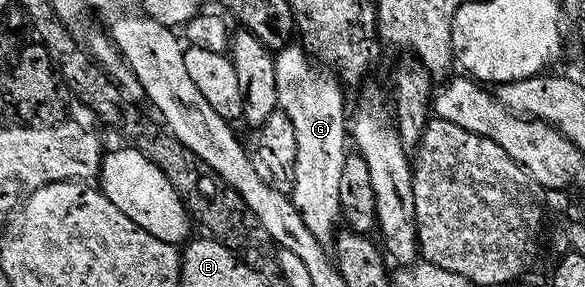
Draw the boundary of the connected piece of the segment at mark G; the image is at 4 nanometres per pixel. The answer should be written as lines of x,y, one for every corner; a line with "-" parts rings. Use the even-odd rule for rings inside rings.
290,43
278,50
273,61
277,105
291,119
295,130
295,171
289,198
311,235
327,249
334,244
339,225
339,182
347,152
345,143
347,145
349,141
344,88
342,82
330,70
317,71
296,43

